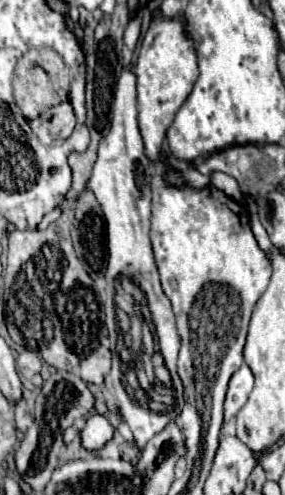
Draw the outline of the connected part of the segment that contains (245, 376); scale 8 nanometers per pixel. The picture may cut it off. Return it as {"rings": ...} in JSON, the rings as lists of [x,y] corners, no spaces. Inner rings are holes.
{"rings":[[[242,365],[230,379],[228,385],[228,395],[226,395],[226,405],[224,405],[224,421],[230,421],[240,407],[246,403],[250,391],[254,385],[254,375],[248,365]]]}

